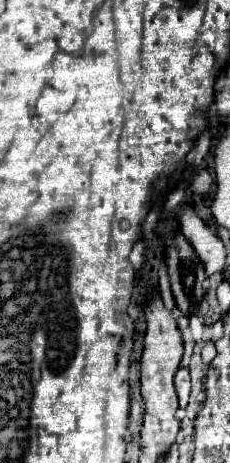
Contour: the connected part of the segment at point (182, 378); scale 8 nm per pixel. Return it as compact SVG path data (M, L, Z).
M180 367L176 377L174 377L174 383L176 383L176 393L178 393L180 407L184 409L188 405L188 395L190 395L190 371L186 367Z

